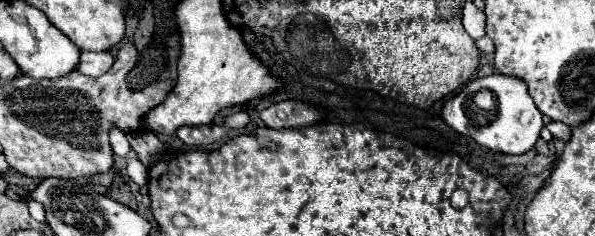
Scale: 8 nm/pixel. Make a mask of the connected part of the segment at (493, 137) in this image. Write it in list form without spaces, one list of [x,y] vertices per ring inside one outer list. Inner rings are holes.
[[[494,73],[490,77],[482,77],[482,79],[474,79],[458,95],[448,99],[442,105],[440,113],[442,113],[442,119],[446,121],[446,125],[452,127],[454,131],[458,131],[460,135],[472,137],[482,147],[488,147],[492,151],[500,151],[506,155],[528,153],[534,147],[534,143],[540,135],[540,129],[544,125],[542,113],[536,109],[532,97],[528,95],[526,83],[516,77],[508,77],[508,75],[500,75],[500,73]],[[480,89],[490,89],[494,93],[494,97],[496,97],[494,111],[482,111],[474,103],[472,97]]]

